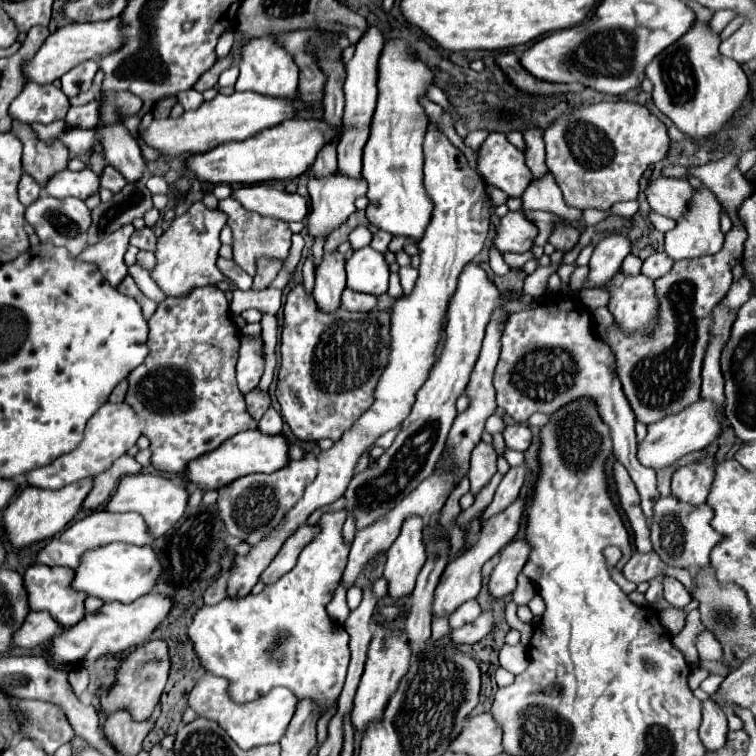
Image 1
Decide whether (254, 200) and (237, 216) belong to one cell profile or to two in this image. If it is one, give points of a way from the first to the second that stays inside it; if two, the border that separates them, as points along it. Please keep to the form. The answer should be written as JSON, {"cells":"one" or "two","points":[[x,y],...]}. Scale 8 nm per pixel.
{"cells":"two","points":[[233,196],[246,210],[251,210],[253,213],[258,213],[262,216],[277,218],[288,223]]}

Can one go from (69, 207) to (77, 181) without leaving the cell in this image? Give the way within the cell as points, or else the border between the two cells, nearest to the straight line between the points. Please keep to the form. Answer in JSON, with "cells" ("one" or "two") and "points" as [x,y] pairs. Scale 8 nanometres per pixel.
{"cells":"two","points":[[43,193],[45,195],[53,196],[54,198],[59,199],[76,197],[86,201]]}

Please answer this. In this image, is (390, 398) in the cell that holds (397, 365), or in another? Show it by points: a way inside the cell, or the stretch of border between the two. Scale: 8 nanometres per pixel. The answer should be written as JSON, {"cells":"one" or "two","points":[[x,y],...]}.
{"cells":"one","points":[[393,382]]}

